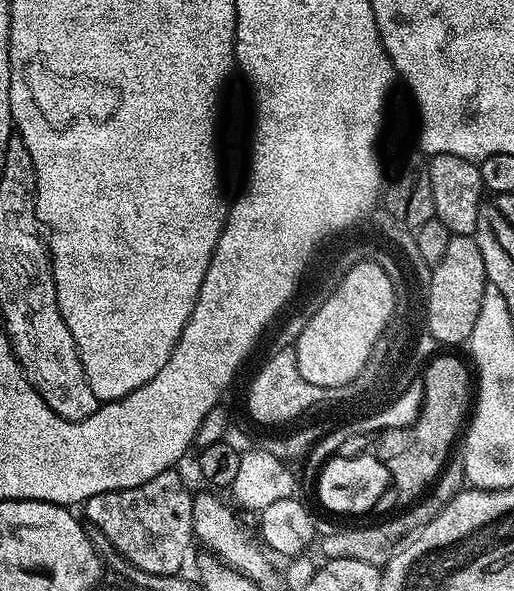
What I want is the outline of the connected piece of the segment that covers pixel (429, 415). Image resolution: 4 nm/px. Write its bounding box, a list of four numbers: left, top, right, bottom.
[387,353,474,501]

